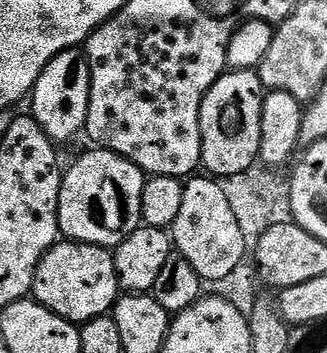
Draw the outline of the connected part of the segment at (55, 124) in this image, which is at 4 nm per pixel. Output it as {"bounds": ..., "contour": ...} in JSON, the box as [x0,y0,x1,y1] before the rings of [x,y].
{"bounds":[29,48,91,142],"contour":[[[79,48],[66,50],[53,56],[53,60],[45,64],[34,90],[29,95],[32,110],[30,113],[35,123],[51,137],[52,142],[71,142],[78,134],[84,133],[87,125],[90,91],[91,73],[86,53]]]}

